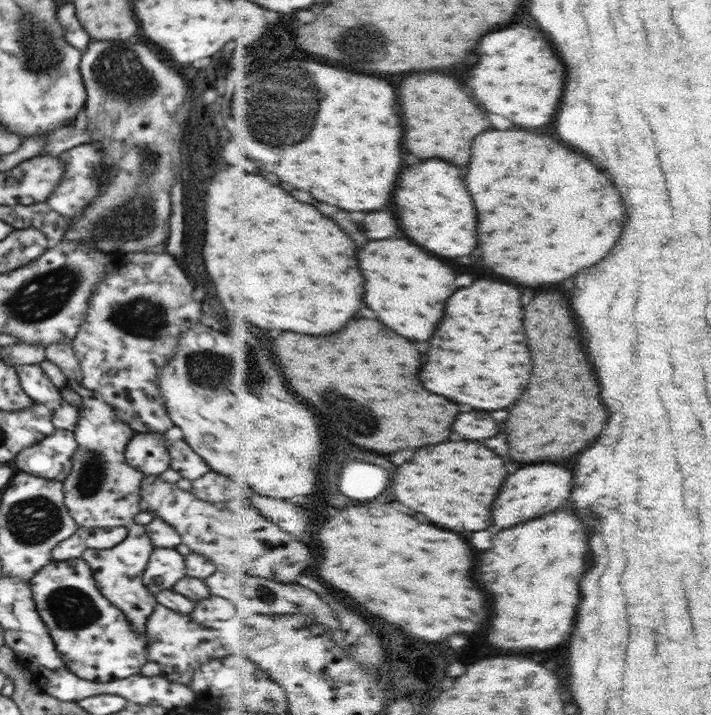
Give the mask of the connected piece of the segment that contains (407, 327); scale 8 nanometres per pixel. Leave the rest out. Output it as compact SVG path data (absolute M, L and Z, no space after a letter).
M388 238L388 240L372 240L362 250L362 270L368 280L368 304L378 312L378 318L384 320L390 328L400 332L410 340L432 340L442 318L446 316L448 300L456 294L458 272L448 266L444 260L432 256L422 246L406 240L406 238Z

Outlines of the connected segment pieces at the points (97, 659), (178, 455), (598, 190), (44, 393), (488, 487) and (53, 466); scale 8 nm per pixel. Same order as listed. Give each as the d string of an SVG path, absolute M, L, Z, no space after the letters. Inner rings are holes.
M80 558L53 561L29 580L38 615L46 624L62 662L76 676L98 683L140 675L140 669L149 661L146 632L134 631L126 615L102 596L93 570Z
M182 440L170 442L169 454L170 469L179 472L182 478L188 478L190 481L196 480L210 471L210 467L202 460L202 457L196 452L192 452L192 448Z
M490 130L484 132L482 136L478 136L476 144L474 144L474 160L470 164L470 172L468 172L468 184L470 184L470 192L478 204L478 212L482 210L482 228L480 228L480 248L484 250L484 266L488 270L492 270L494 274L500 274L508 280L520 282L524 286L552 286L558 282L568 280L570 276L580 274L586 268L592 268L596 264L600 264L618 244L618 240L622 238L624 232L624 224L626 224L626 204L622 194L618 192L616 184L586 156L570 150L568 146L564 146L562 142L558 142L554 136L550 134L536 134L530 130Z
M19 364L17 370L24 392L35 402L55 411L62 403L61 391L49 379L39 364Z
M478 440L444 442L420 448L416 458L398 468L396 496L406 506L430 516L432 522L458 530L478 532L494 526L494 502L508 480L506 462L500 454Z
M56 428L52 436L22 450L14 460L16 468L42 478L64 480L71 473L76 444L73 431Z

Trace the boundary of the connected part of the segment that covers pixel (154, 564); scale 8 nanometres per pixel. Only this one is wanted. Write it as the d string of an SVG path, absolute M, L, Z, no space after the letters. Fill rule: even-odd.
M154 547L142 577L150 592L168 590L186 577L185 556L175 548Z

